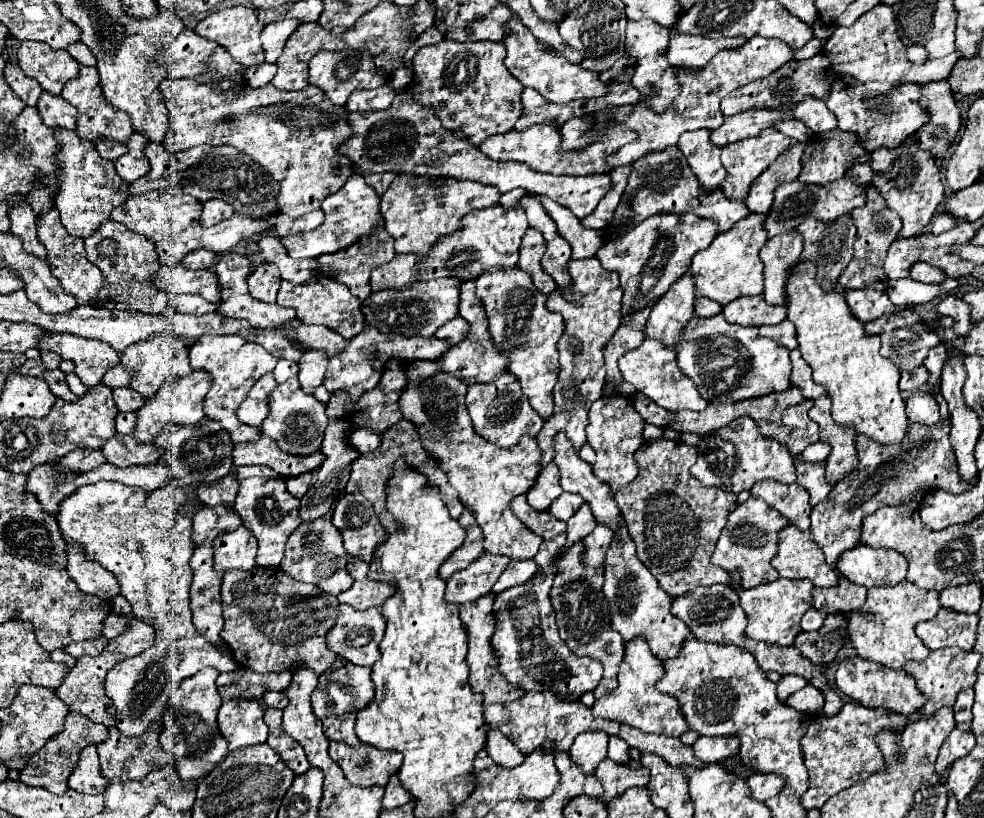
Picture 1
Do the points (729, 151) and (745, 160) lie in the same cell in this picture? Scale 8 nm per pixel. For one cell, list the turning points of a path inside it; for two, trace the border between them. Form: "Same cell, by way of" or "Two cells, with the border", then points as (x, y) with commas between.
Same cell, by way of (749, 157)

